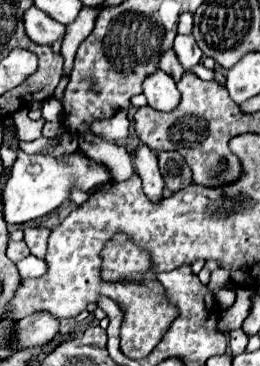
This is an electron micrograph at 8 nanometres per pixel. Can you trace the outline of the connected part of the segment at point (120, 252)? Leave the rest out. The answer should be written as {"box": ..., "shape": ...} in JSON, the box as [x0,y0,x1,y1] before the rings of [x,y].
{"box":[101,234,149,280],"shape":[[[119,234],[103,250],[101,276],[105,280],[143,280],[147,266],[149,254]]]}

